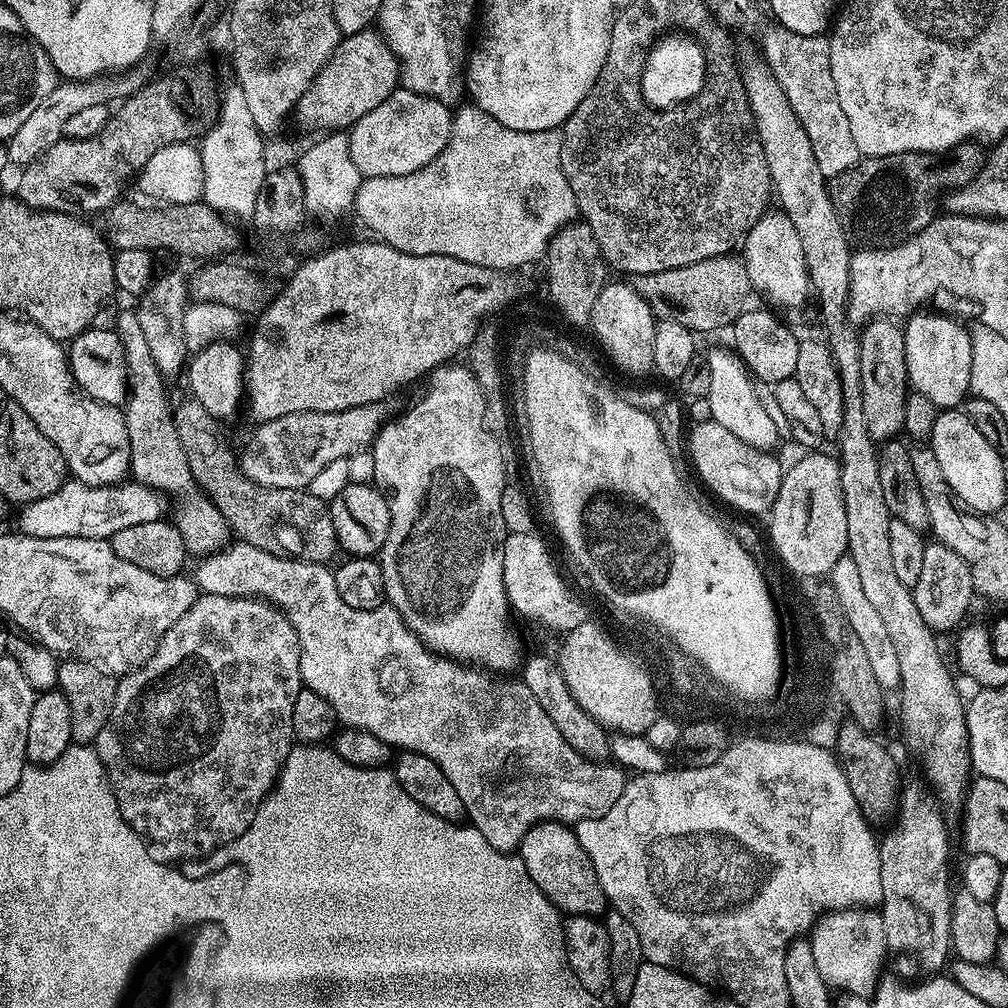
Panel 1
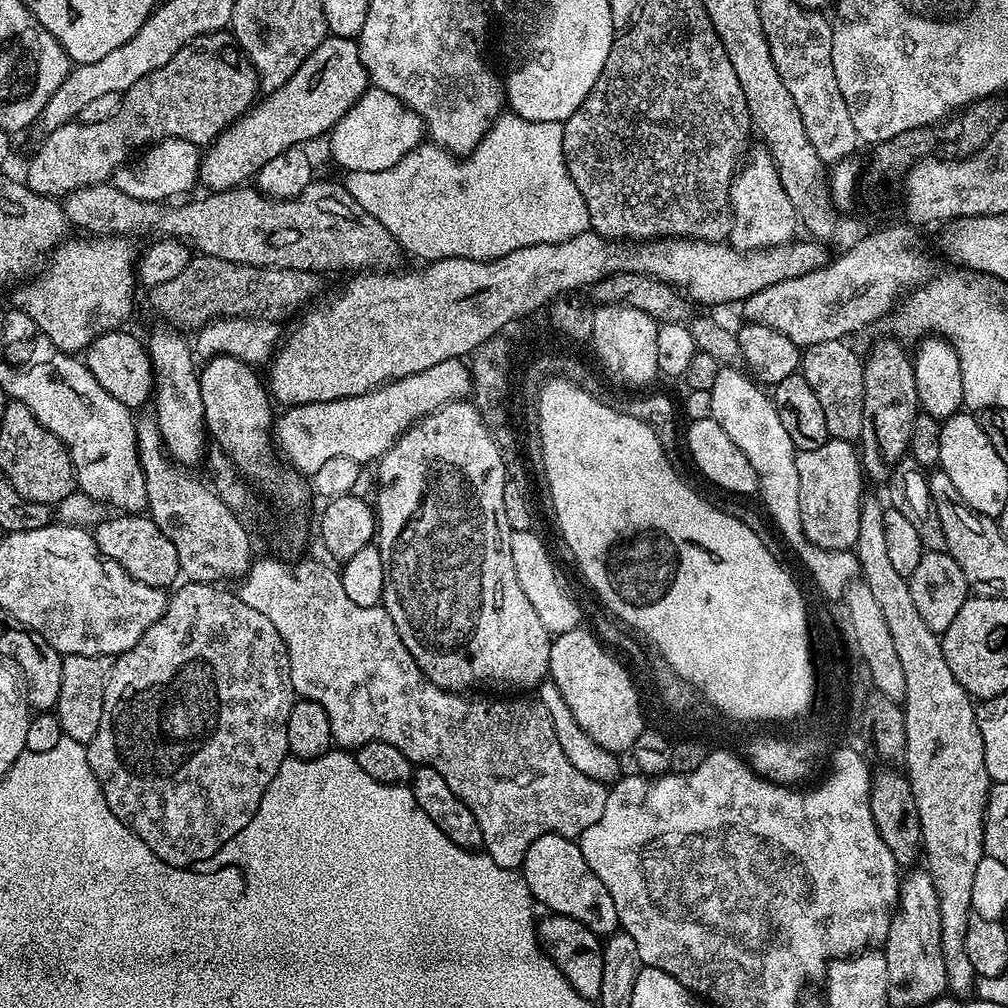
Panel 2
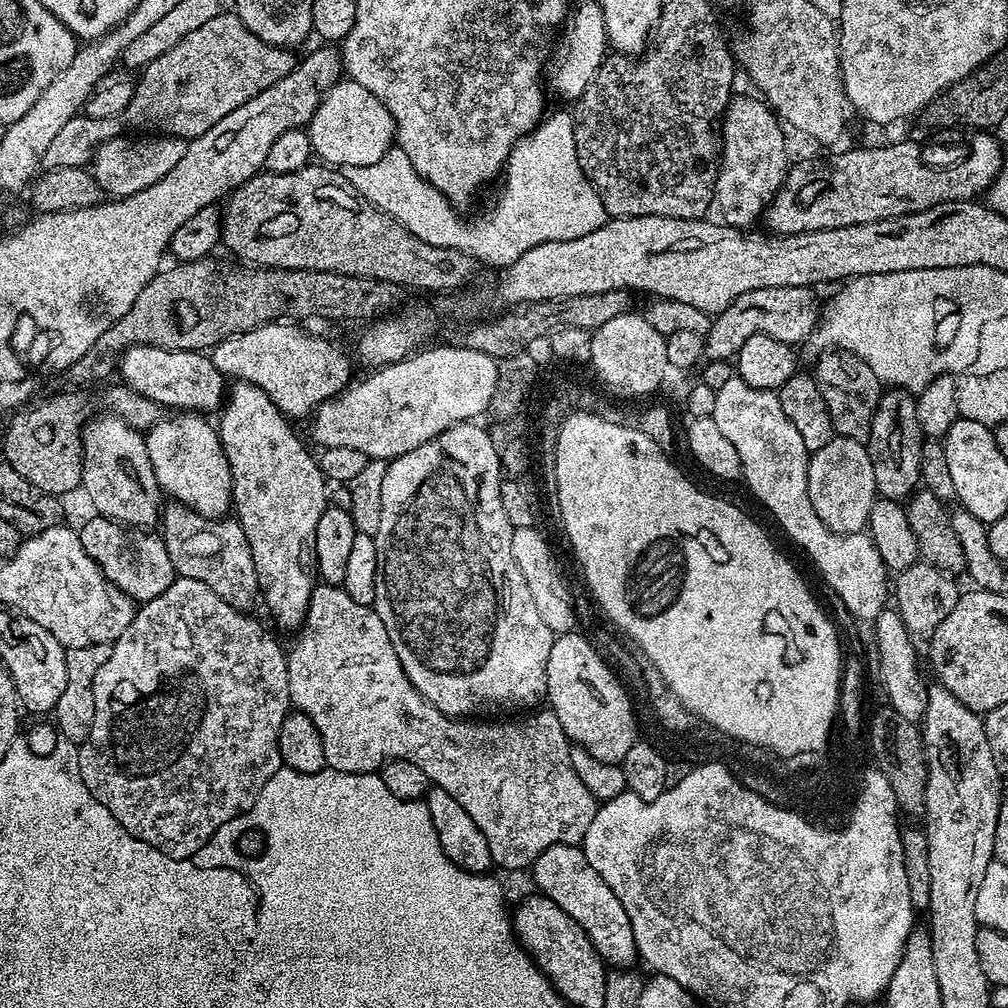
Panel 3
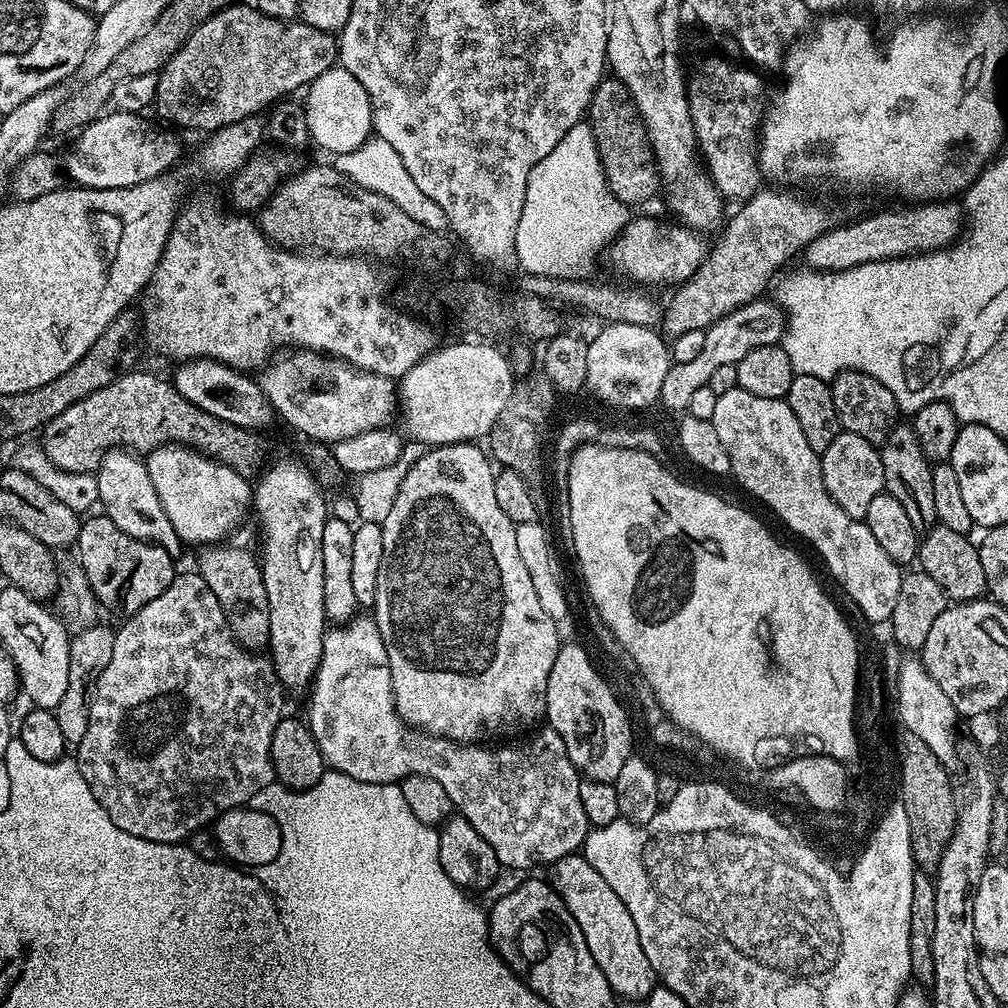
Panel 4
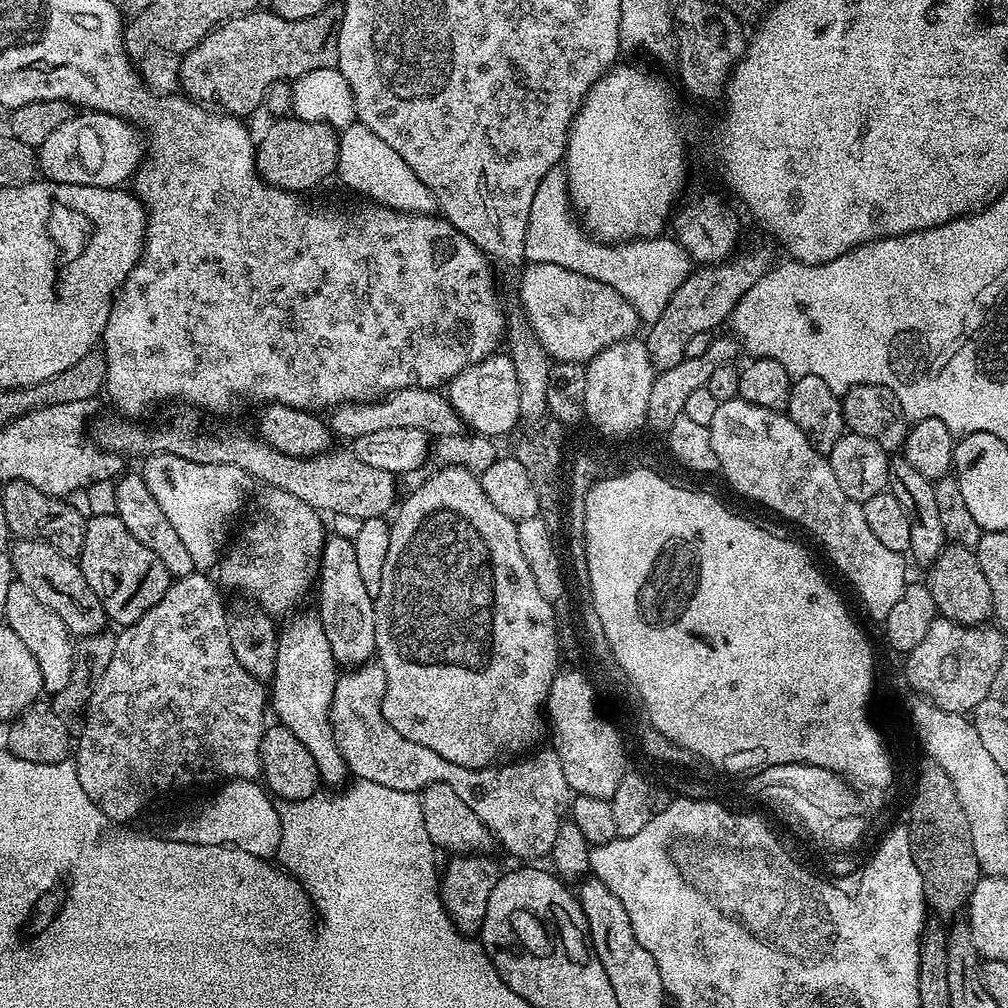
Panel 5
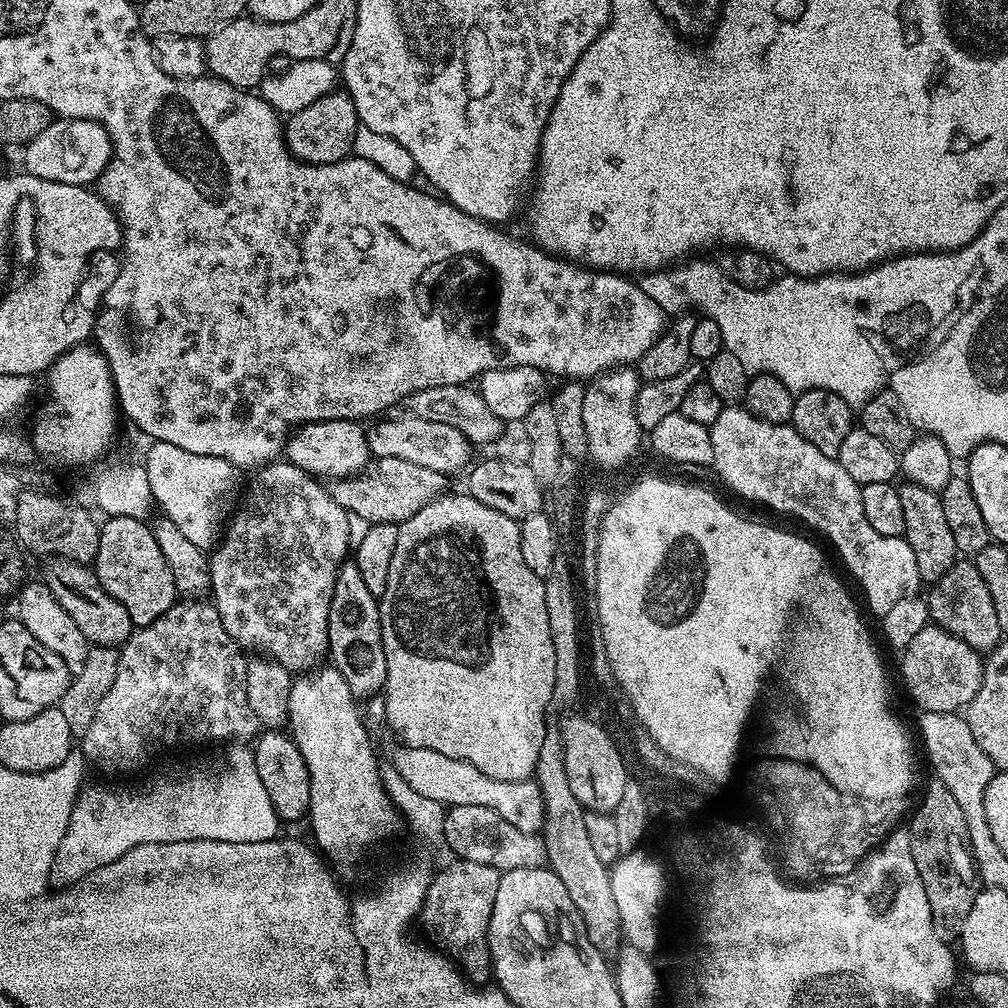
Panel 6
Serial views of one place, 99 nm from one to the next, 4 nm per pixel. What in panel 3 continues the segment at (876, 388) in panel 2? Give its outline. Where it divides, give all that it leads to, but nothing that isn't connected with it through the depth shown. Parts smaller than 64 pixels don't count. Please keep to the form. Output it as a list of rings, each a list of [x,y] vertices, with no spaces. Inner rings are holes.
[[[889,387],[881,391],[866,443],[870,463],[874,466],[876,490],[883,499],[904,502],[921,487],[920,447],[924,445],[925,439],[918,422],[916,396],[903,392],[901,388]]]

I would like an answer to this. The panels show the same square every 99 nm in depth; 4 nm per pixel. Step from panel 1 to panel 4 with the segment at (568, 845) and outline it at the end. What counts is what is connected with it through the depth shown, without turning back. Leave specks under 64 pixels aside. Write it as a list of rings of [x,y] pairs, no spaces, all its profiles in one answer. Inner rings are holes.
[[[583,854],[562,857],[551,865],[550,872],[552,889],[562,898],[562,902],[566,902],[566,910],[574,914],[574,922],[582,926],[586,946],[590,954],[594,954],[598,970],[606,974],[606,982],[610,982],[613,993],[622,1000],[647,1000],[658,984],[656,971],[642,950],[642,942],[638,942],[638,926],[634,926],[634,918],[630,918],[622,899],[610,890],[606,880]]]

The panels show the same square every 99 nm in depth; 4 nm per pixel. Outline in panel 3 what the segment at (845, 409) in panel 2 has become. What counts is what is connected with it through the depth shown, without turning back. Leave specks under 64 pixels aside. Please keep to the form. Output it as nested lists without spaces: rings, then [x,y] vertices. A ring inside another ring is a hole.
[[[835,346],[821,351],[816,360],[814,375],[818,382],[818,390],[822,390],[822,398],[826,402],[826,410],[830,410],[832,431],[838,436],[849,436],[855,440],[867,441],[870,434],[870,422],[876,413],[880,401],[882,385],[880,379],[854,354]]]

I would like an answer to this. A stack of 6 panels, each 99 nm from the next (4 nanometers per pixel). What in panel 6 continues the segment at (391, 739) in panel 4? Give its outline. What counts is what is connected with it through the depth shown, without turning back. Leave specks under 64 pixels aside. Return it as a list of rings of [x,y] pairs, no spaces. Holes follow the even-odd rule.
[[[396,746],[392,752],[392,764],[396,767],[393,768],[395,775],[401,776],[406,786],[418,790],[418,794],[423,794],[425,798],[434,798],[434,802],[445,806],[486,806],[502,814],[510,826],[518,826],[518,830],[539,833],[544,827],[542,790],[535,779],[502,782],[446,754],[407,746]]]

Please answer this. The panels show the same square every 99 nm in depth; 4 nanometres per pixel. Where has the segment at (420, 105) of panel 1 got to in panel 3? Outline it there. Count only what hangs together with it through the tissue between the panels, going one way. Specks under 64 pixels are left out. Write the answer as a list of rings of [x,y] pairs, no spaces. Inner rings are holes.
[[[342,78],[338,80],[323,99],[320,100],[318,110],[315,111],[314,118],[311,119],[306,128],[310,135],[310,142],[313,153],[325,164],[335,168],[344,166],[368,166],[378,162],[382,155],[395,141],[395,124],[386,106],[375,98],[367,88],[359,85],[353,80]]]

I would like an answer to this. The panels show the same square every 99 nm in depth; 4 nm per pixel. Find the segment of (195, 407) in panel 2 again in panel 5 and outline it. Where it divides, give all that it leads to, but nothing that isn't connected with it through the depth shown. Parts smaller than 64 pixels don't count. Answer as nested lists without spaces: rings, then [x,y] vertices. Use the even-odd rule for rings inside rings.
[[[156,454],[147,457],[140,475],[151,496],[178,533],[178,538],[190,551],[197,571],[211,571],[218,563],[232,534],[234,520],[243,513],[243,506],[254,481],[238,466],[190,462],[174,454]]]

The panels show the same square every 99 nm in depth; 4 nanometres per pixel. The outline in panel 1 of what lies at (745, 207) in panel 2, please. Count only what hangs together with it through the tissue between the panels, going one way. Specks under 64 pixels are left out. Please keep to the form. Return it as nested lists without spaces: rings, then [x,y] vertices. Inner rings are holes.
[[[779,210],[765,211],[752,228],[744,233],[743,244],[742,259],[746,274],[753,289],[757,293],[761,292],[769,300],[769,305],[777,304],[772,305],[777,309],[800,308],[810,300],[810,281],[806,258],[802,254],[802,242],[798,239],[798,230],[794,230],[794,222],[790,222],[786,213]]]

